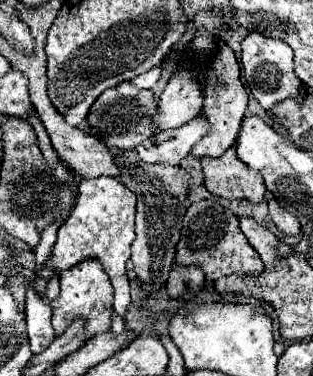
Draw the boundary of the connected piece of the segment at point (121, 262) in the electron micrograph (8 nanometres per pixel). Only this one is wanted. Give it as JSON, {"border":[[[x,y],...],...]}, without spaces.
{"border":[[[97,177],[97,179],[81,179],[79,181],[79,199],[71,213],[71,217],[65,221],[65,225],[57,233],[57,243],[53,247],[53,257],[47,263],[45,269],[37,271],[37,285],[35,289],[39,295],[45,291],[45,281],[55,271],[69,269],[83,259],[97,259],[105,273],[111,279],[115,297],[113,297],[113,309],[123,317],[127,305],[129,305],[129,279],[125,271],[125,263],[129,259],[129,247],[135,239],[135,195],[115,177]]]}

